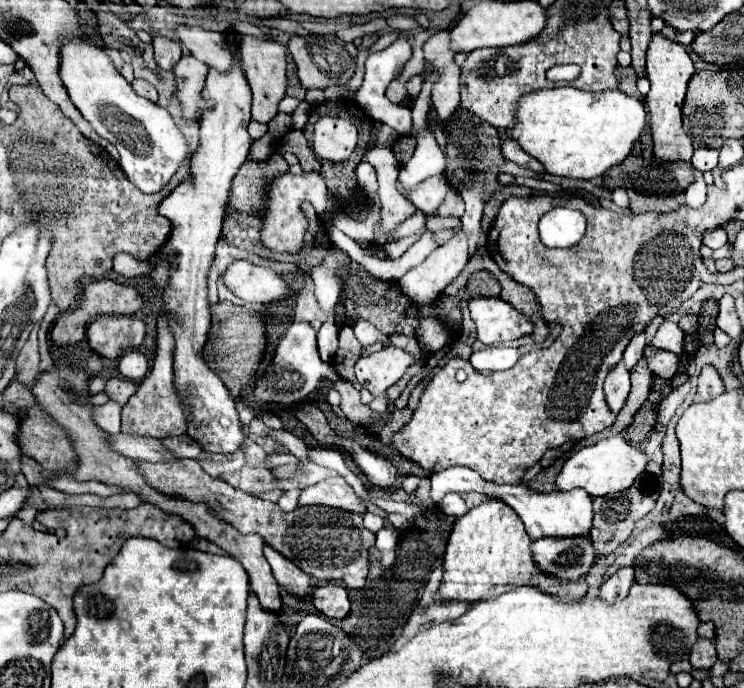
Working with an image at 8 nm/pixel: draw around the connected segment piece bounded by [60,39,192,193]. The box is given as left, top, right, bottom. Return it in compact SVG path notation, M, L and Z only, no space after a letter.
M86 39L66 43L62 49L60 77L84 119L100 137L118 149L122 171L140 191L158 193L180 165L190 163L192 153L188 141L172 115L164 107L136 95L132 85L114 69L102 47Z

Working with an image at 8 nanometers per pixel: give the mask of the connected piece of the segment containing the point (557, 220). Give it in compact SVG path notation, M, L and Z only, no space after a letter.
M556 207L540 219L540 237L546 247L574 247L586 233L586 217L570 207Z

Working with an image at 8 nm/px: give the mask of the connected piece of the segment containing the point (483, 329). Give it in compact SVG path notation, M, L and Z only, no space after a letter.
M498 297L470 299L468 311L476 325L476 339L486 345L506 343L532 333L532 323Z

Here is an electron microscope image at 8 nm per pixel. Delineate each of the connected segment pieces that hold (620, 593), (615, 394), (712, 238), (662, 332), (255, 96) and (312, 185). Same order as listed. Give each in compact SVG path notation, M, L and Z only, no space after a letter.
M622 567L618 569L598 591L598 597L602 597L604 601L612 603L618 599L624 599L628 595L628 589L634 585L634 569L632 567Z
M620 361L606 377L606 383L604 383L604 395L606 395L606 403L610 407L610 411L616 415L622 407L624 407L624 401L630 393L630 373L626 371L624 363Z
M722 227L714 229L710 233L704 233L704 245L708 245L710 249L720 249L726 243L728 243L728 239L726 239L726 231Z
M664 319L662 325L658 327L656 335L652 337L650 345L680 355L682 353L682 347L684 347L684 331L680 329L680 325L676 321Z
M240 35L238 49L242 69L252 89L252 119L258 123L268 123L278 113L278 101L284 97L286 91L286 47L270 39Z
M284 173L274 179L270 185L268 201L266 201L266 215L264 215L264 229L262 229L262 243L280 253L296 253L302 247L304 233L308 229L308 219L300 211L300 203L310 201L316 209L316 215L324 215L328 211L328 187L320 173L304 173L304 175L292 175Z

